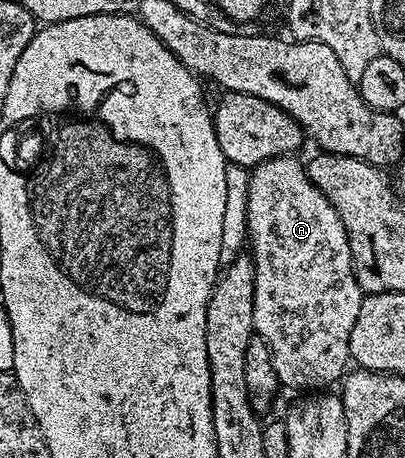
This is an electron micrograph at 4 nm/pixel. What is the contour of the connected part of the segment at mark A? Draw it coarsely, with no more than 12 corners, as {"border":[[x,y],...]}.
{"border":[[297,160],[250,168],[255,334],[280,384],[344,378],[365,292]]}

